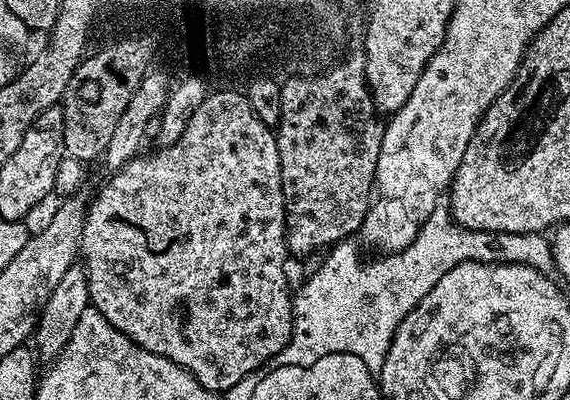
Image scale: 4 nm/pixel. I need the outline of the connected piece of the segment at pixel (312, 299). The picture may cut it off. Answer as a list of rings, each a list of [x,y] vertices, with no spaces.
[[[439,204],[428,216],[428,220],[420,228],[416,240],[408,244],[395,254],[378,256],[375,262],[367,266],[358,263],[359,243],[354,240],[343,240],[337,246],[331,247],[322,267],[303,284],[297,287],[294,299],[294,331],[290,342],[279,354],[270,359],[268,366],[270,370],[284,368],[285,366],[311,366],[329,354],[355,354],[368,364],[368,368],[375,372],[381,371],[390,342],[397,332],[399,324],[436,288],[436,280],[444,276],[444,272],[452,272],[465,262],[489,262],[491,264],[505,264],[518,262],[522,266],[535,266],[537,270],[545,271],[551,265],[552,255],[550,252],[551,239],[545,233],[540,234],[497,234],[496,232],[484,232],[483,230],[469,230],[459,226],[445,205]]]

